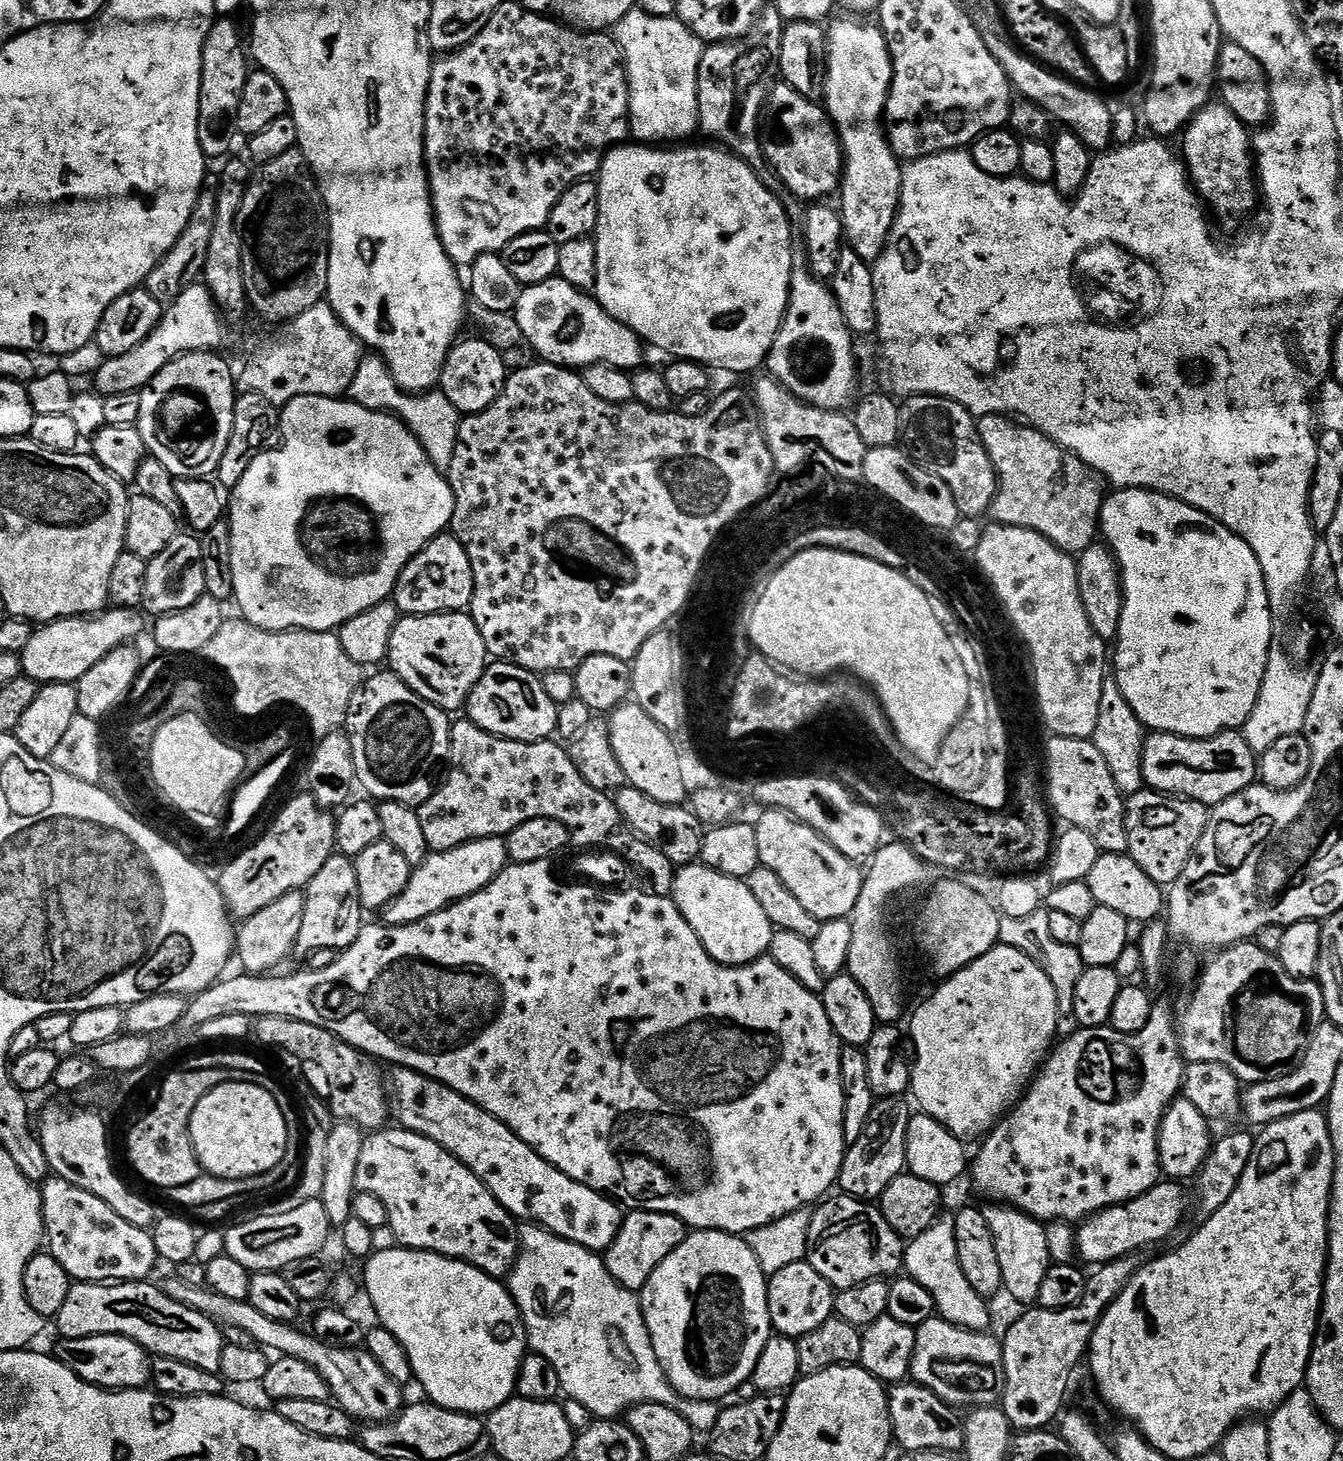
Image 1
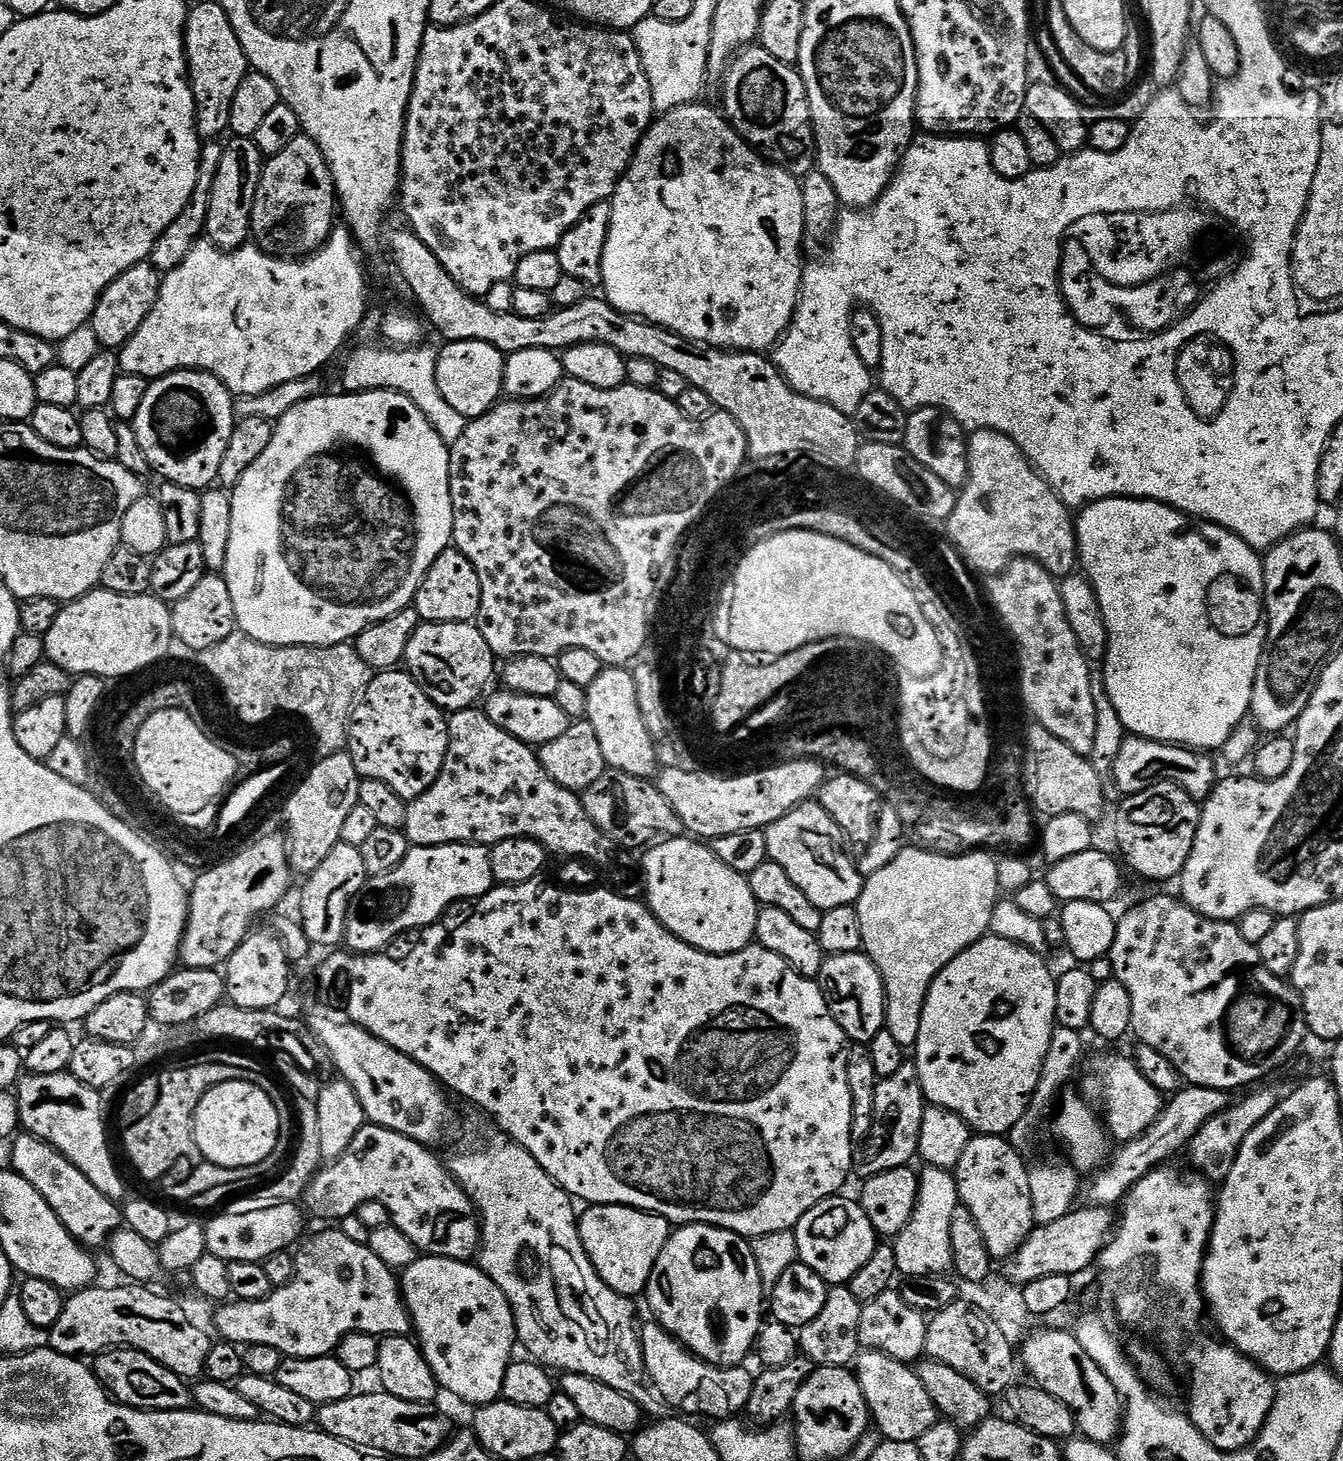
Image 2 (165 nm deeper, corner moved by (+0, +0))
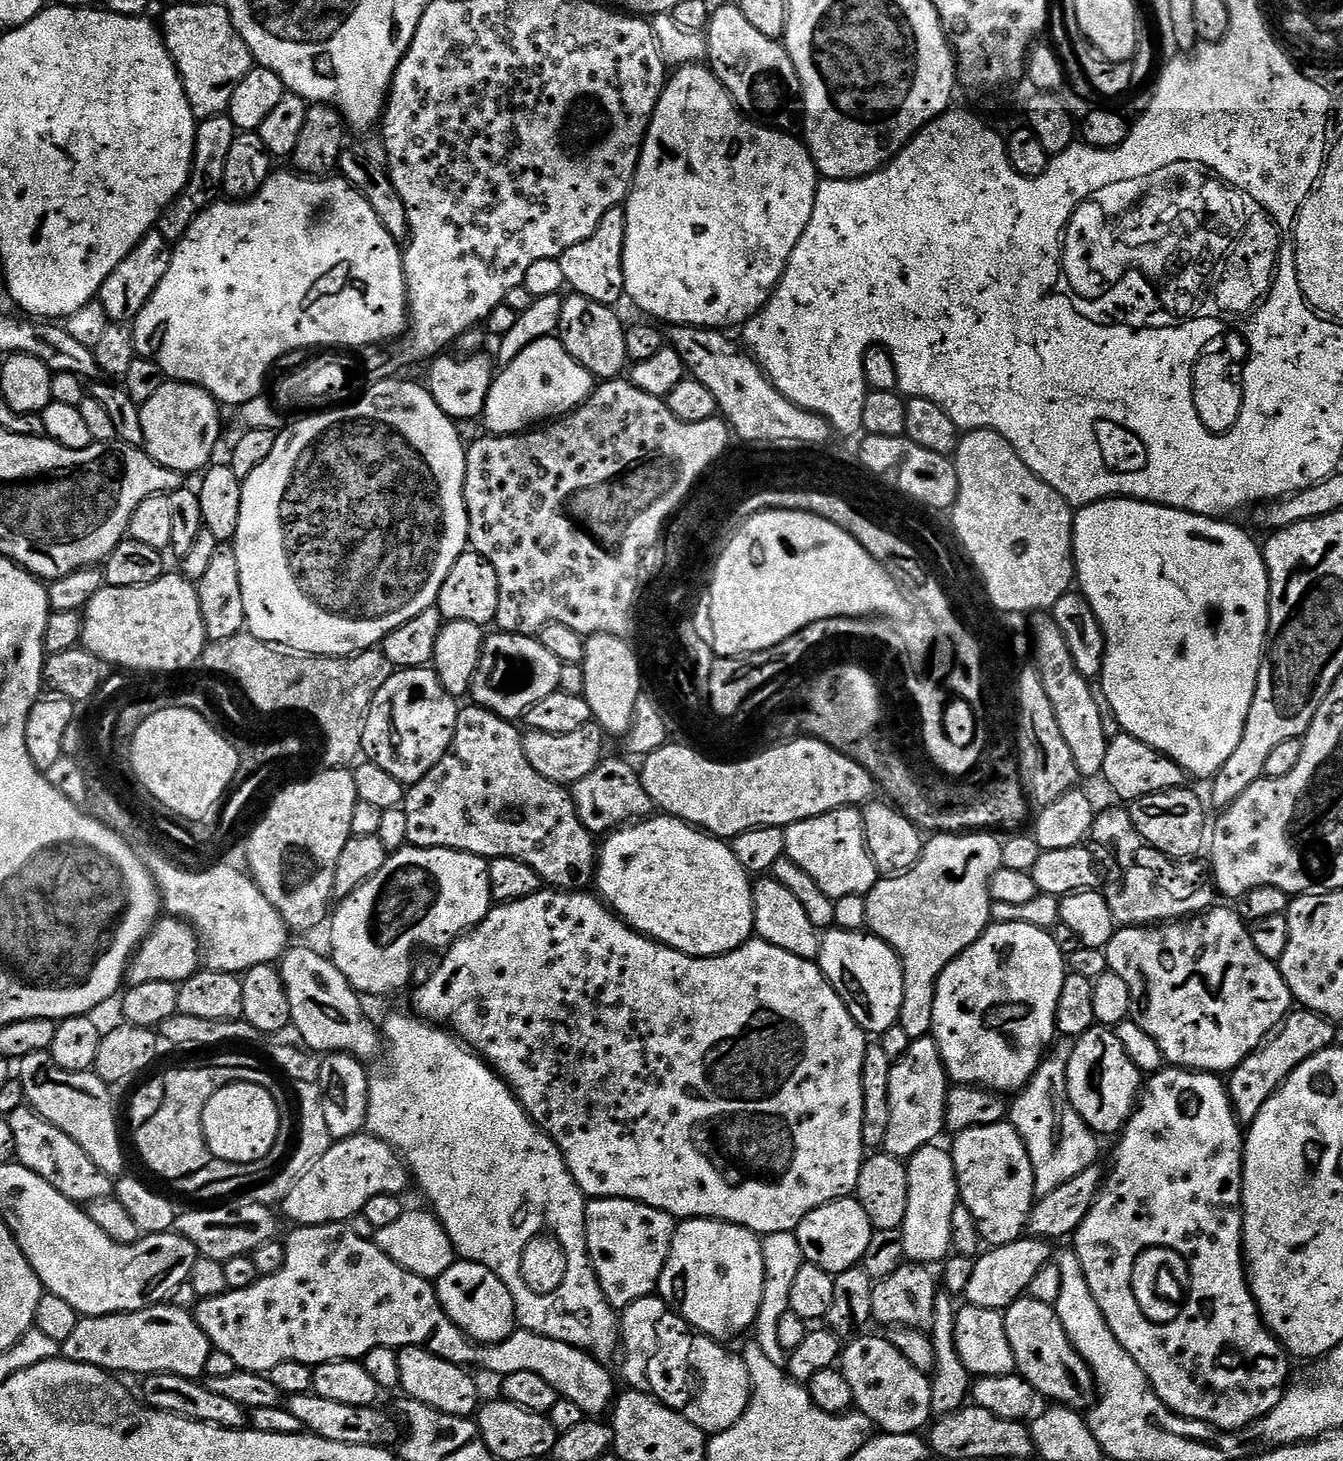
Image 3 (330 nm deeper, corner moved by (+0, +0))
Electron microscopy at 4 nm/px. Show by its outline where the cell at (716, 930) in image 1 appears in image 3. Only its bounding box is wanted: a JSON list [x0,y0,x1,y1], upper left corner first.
[594,814,754,956]

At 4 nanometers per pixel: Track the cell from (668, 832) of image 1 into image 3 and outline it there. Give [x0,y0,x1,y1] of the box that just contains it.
[570,759,657,834]

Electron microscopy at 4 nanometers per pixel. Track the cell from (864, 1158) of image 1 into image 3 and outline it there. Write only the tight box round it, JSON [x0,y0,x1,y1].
[882,1035,950,1158]

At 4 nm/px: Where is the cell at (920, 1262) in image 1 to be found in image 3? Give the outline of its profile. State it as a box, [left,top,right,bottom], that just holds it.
[906,1144,958,1262]

